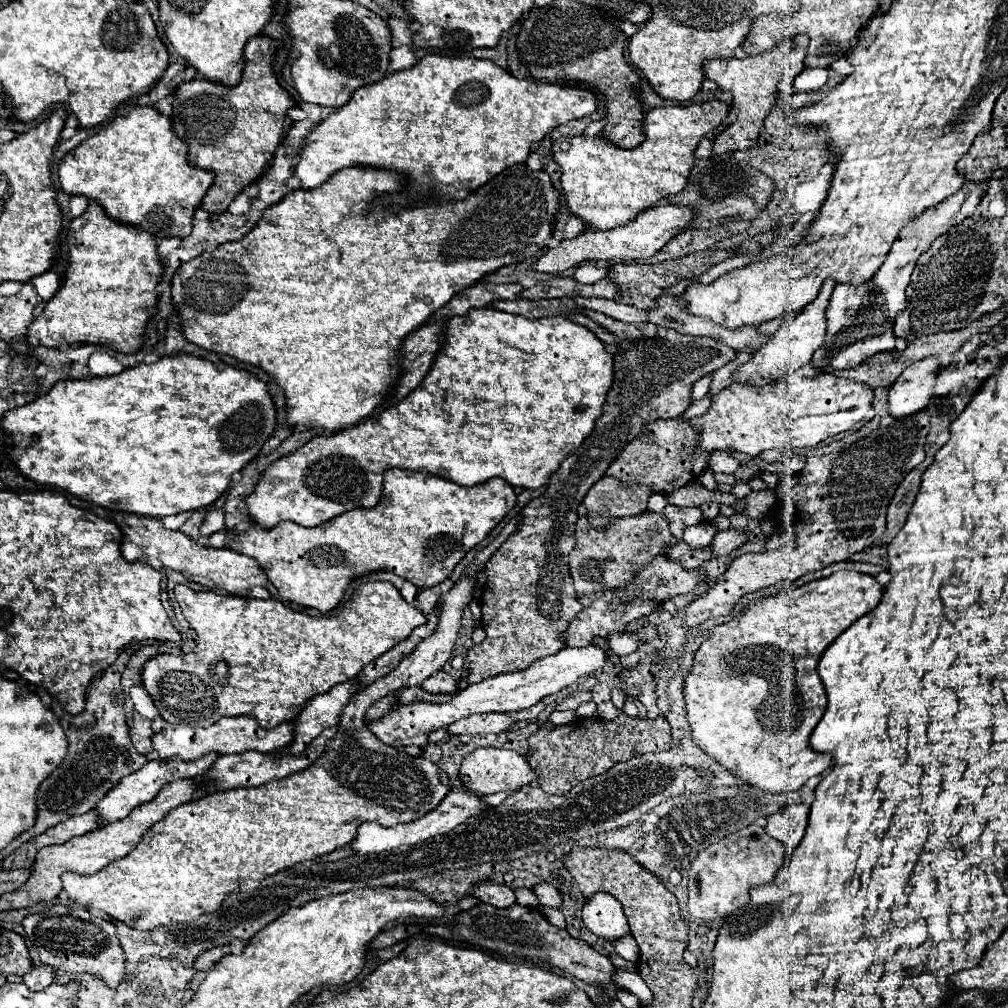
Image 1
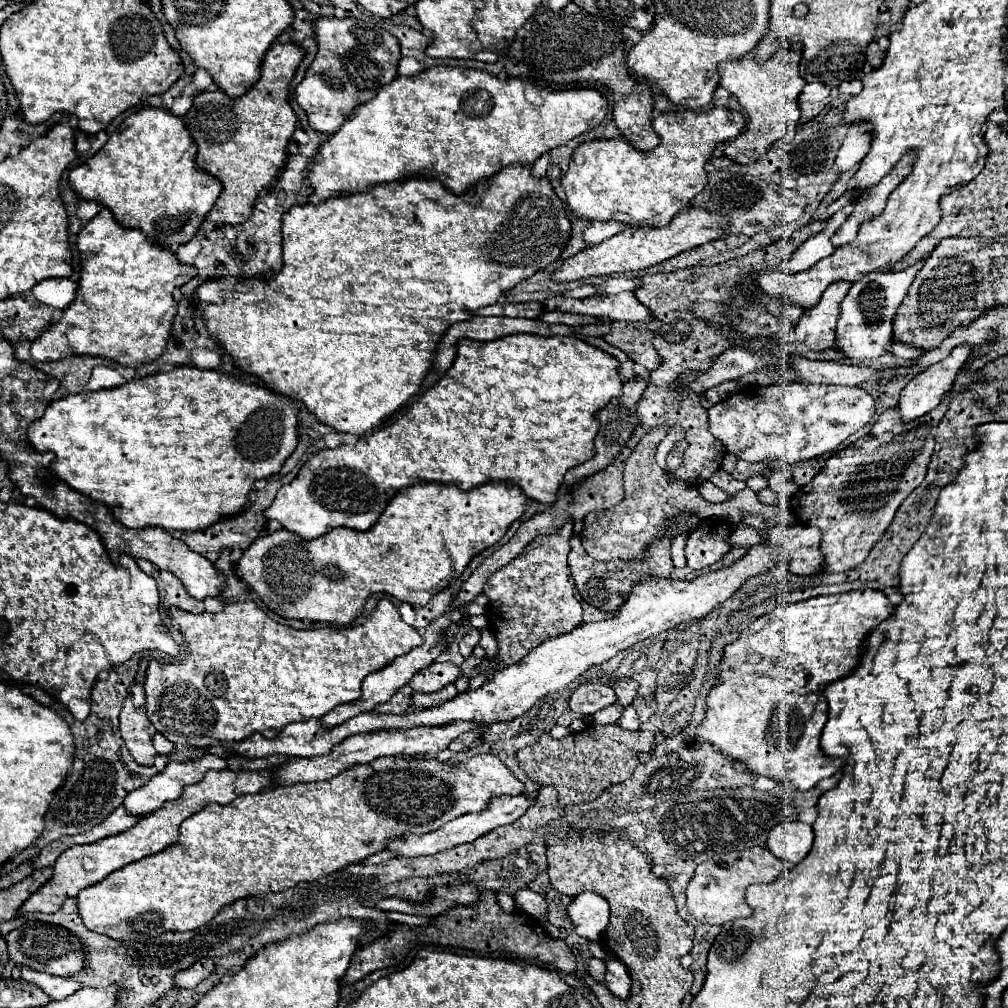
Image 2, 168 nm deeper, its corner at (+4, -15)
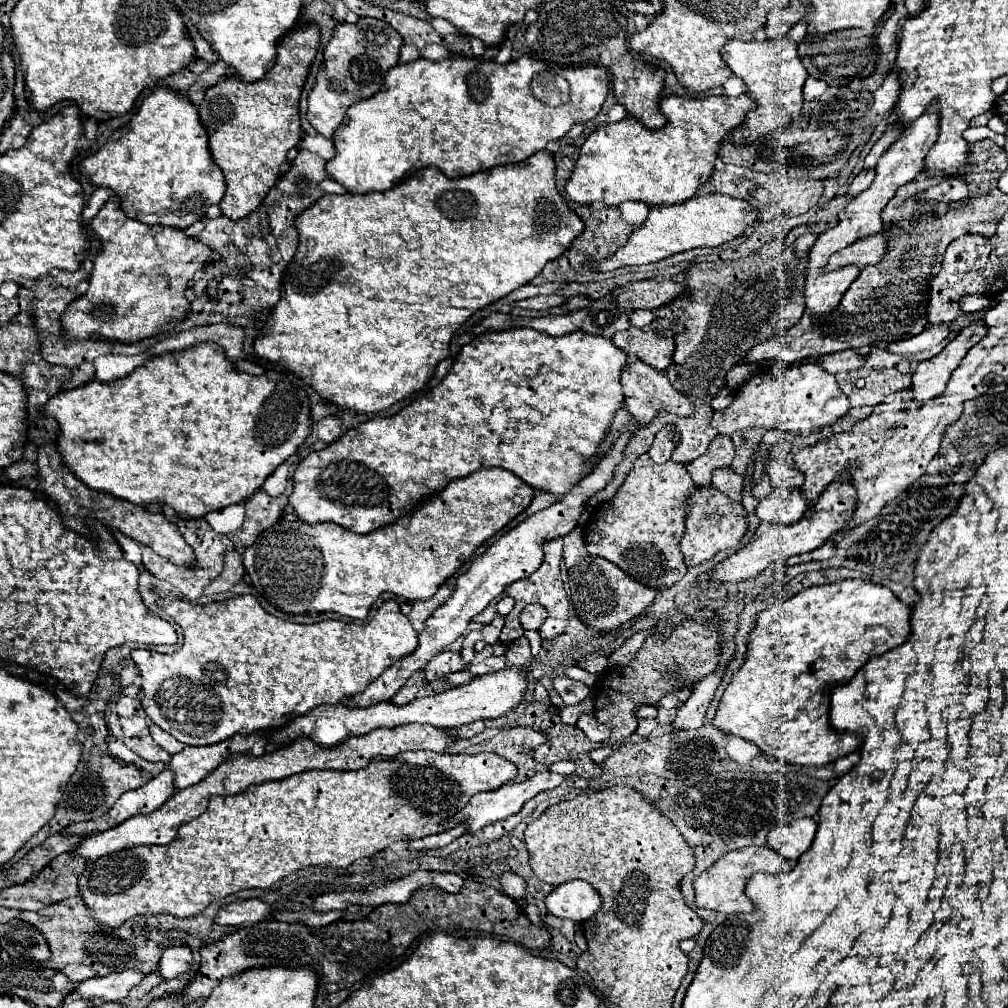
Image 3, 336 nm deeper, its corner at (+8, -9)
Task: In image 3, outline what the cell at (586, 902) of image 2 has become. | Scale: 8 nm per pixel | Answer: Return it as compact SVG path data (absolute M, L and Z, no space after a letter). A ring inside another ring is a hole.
M572 880L556 886L556 890L546 896L546 906L554 916L580 924L600 912L602 898L588 882Z

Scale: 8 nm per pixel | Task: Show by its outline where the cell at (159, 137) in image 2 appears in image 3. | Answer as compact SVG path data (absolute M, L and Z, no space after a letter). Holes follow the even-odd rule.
M158 88L148 94L126 128L112 134L96 154L82 160L80 174L88 176L94 186L112 190L120 198L120 208L128 218L144 224L170 226L174 230L186 230L196 220L204 218L206 208L218 204L226 192L222 170L210 158L208 134L200 124L198 108L190 104L186 96L180 98L168 88Z

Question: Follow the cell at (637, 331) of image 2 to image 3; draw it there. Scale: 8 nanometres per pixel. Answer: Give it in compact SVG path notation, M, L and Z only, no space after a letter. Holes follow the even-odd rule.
M630 326L624 332L616 332L612 342L628 356L640 358L654 370L666 370L674 352L674 338L658 338L652 330Z

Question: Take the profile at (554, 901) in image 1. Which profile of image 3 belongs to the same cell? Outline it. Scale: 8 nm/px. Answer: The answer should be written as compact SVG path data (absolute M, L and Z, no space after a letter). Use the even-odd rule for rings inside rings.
M512 872L502 874L502 876L500 876L500 884L502 884L502 890L504 890L512 900L522 900L522 898L526 898L528 886L526 886L524 878L520 878L518 874L512 874Z

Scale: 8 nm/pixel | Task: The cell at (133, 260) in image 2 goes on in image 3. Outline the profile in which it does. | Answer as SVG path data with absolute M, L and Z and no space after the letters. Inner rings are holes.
M112 196L92 218L90 230L100 238L102 250L94 258L94 268L88 278L88 292L70 302L60 318L62 336L66 342L110 340L110 342L134 344L144 338L162 336L170 332L178 322L182 322L188 316L190 304L184 298L184 290L188 288L188 282L194 278L194 274L202 270L204 264L216 260L216 252L212 252L204 244L194 242L194 238L186 238L182 230L148 226L138 220L130 220L120 210L120 200L116 196Z

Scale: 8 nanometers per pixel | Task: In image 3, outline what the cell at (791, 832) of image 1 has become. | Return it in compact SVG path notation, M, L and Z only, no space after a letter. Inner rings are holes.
M798 818L788 824L776 826L768 832L768 844L786 860L790 866L810 848L818 824L812 818Z

